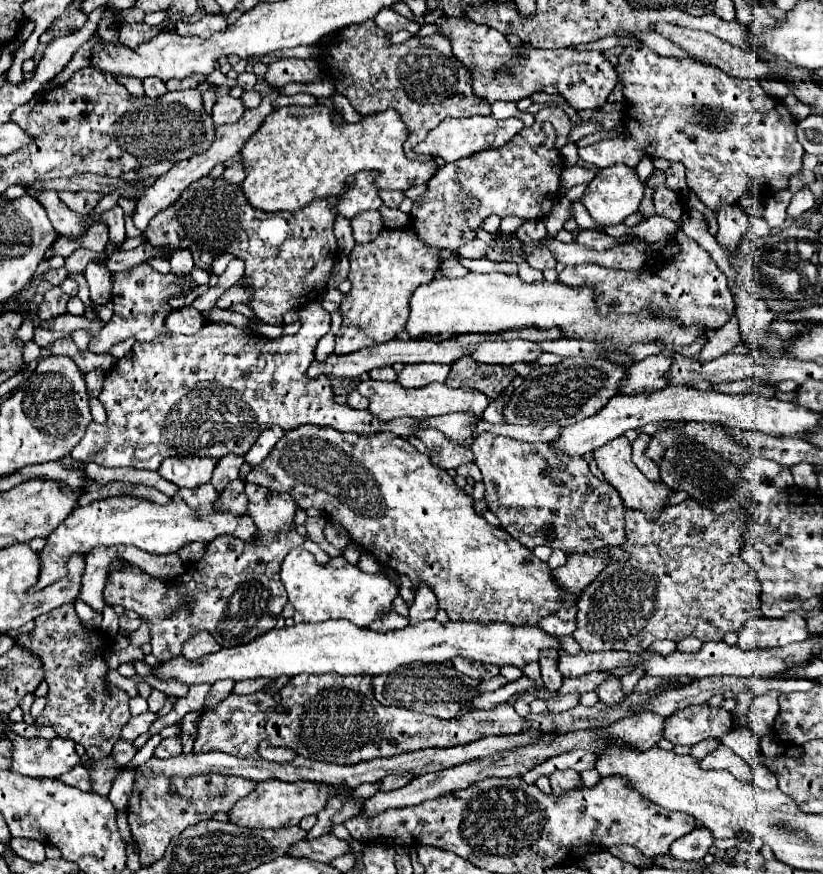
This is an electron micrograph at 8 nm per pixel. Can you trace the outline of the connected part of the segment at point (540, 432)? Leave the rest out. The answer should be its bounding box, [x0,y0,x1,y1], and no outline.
[475,421,559,443]

